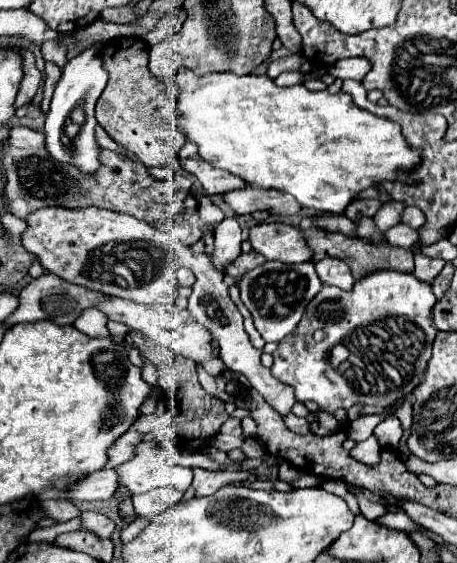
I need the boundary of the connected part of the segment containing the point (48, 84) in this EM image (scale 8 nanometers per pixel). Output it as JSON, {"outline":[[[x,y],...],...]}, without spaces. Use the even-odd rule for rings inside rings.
{"outline":[[[45,63],[45,91],[43,91],[43,103],[41,103],[41,109],[47,111],[49,109],[49,103],[51,103],[51,95],[53,95],[53,89],[57,85],[61,77],[61,69],[55,65],[55,63]]]}

